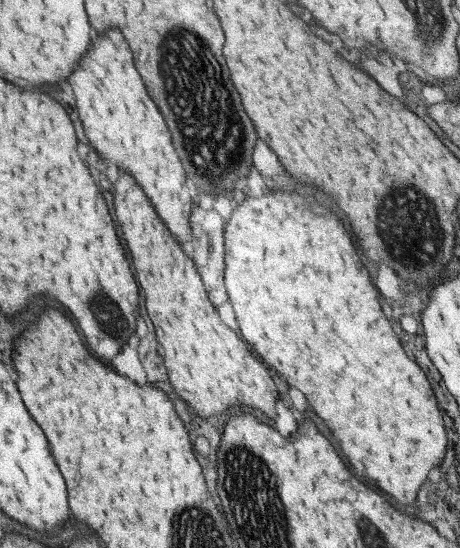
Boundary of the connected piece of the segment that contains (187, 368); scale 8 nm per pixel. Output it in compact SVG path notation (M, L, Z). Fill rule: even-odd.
M125 170L124 172L118 171L118 182L116 182L116 194L114 194L114 208L116 208L116 220L118 220L118 224L120 224L120 232L122 232L122 238L124 238L124 244L126 244L126 248L128 248L128 252L130 252L130 256L132 259L132 269L135 275L135 280L139 284L140 292L144 294L144 306L146 306L146 310L148 312L148 316L150 316L154 326L155 326L155 334L158 336L158 342L162 344L162 348L164 348L164 356L166 356L166 360L163 360L164 364L166 364L166 370L168 370L168 378L170 378L170 382L172 382L172 386L176 388L174 392L180 396L180 398L186 403L189 404L193 414L197 414L197 416L201 416L201 418L217 418L216 416L220 416L222 412L226 412L226 410L232 410L229 406L246 406L246 408L254 408L254 410L258 410L258 412L262 412L264 416L268 416L268 418L274 418L276 416L276 402L279 401L278 391L276 389L276 384L274 384L274 380L270 378L269 369L267 364L264 364L260 359L259 355L255 354L251 348L247 345L247 342L240 336L238 331L233 331L226 323L223 323L217 313L217 310L214 310L210 299L208 299L208 295L206 292L206 287L202 282L200 276L198 276L199 272L196 268L196 263L194 263L193 259L184 254L184 250L176 244L176 239L174 236L170 234L170 231L166 228L166 225L160 220L160 217L154 212L154 208L152 208L151 202L148 200L147 196L144 196L144 191L140 188L139 184L136 184L135 178L132 178Z

